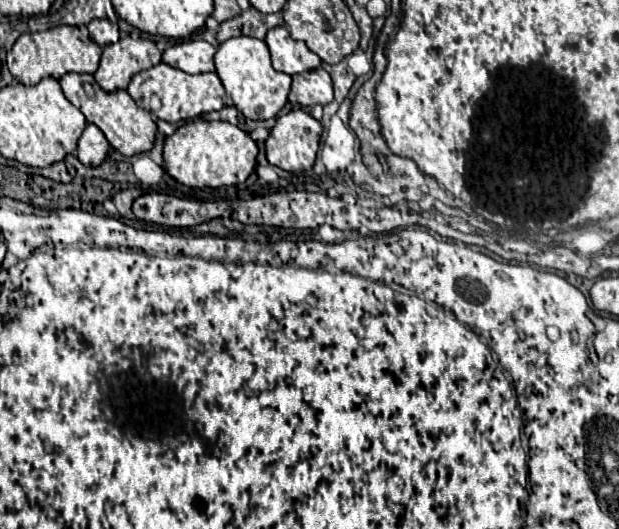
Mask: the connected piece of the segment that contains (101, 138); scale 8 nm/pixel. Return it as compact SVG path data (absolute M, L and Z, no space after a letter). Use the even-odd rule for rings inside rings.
M87 124L79 138L77 146L77 158L85 166L99 166L109 154L109 142L105 140L105 134L95 126Z

